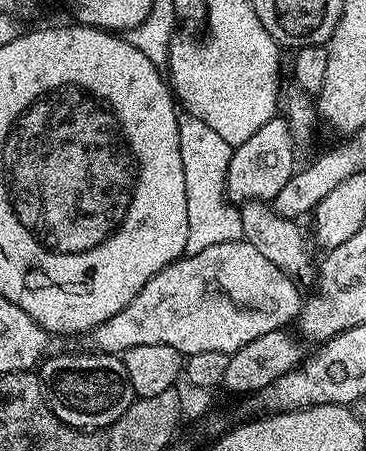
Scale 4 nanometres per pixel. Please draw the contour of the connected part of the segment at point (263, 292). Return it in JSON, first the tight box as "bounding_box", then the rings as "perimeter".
{"bounding_box":[89,240,304,356],"perimeter":[[[239,240],[212,244],[212,248],[186,254],[156,272],[156,276],[152,276],[152,280],[140,288],[135,298],[120,312],[116,312],[116,316],[89,331],[89,349],[100,354],[121,356],[128,348],[136,348],[140,344],[168,344],[184,356],[196,352],[224,352],[231,355],[244,348],[244,344],[256,340],[256,336],[264,336],[264,332],[289,327],[302,313],[304,294],[298,288],[299,283],[293,277],[272,264],[249,242]]]}

